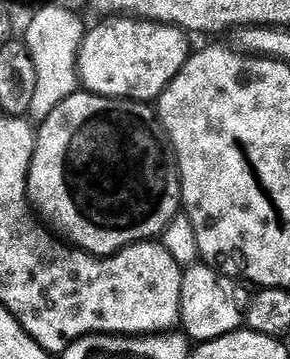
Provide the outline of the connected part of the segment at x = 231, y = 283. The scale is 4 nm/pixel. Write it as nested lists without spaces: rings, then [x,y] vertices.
[[[203,262],[190,265],[183,273],[181,290],[180,323],[184,333],[195,342],[210,342],[223,335],[231,334],[246,323],[247,308],[250,302],[250,291],[242,287],[236,279],[220,274],[219,271]]]

